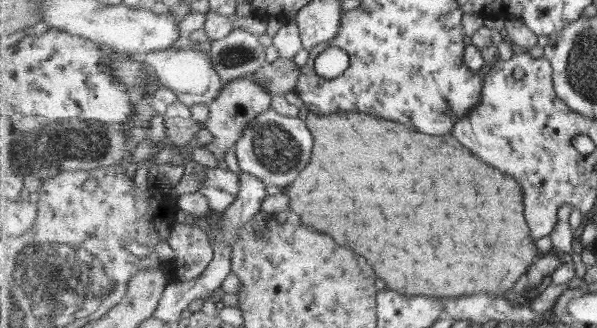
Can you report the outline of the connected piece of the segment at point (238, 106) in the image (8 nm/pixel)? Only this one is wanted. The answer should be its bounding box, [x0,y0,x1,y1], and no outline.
[205,75,271,160]

